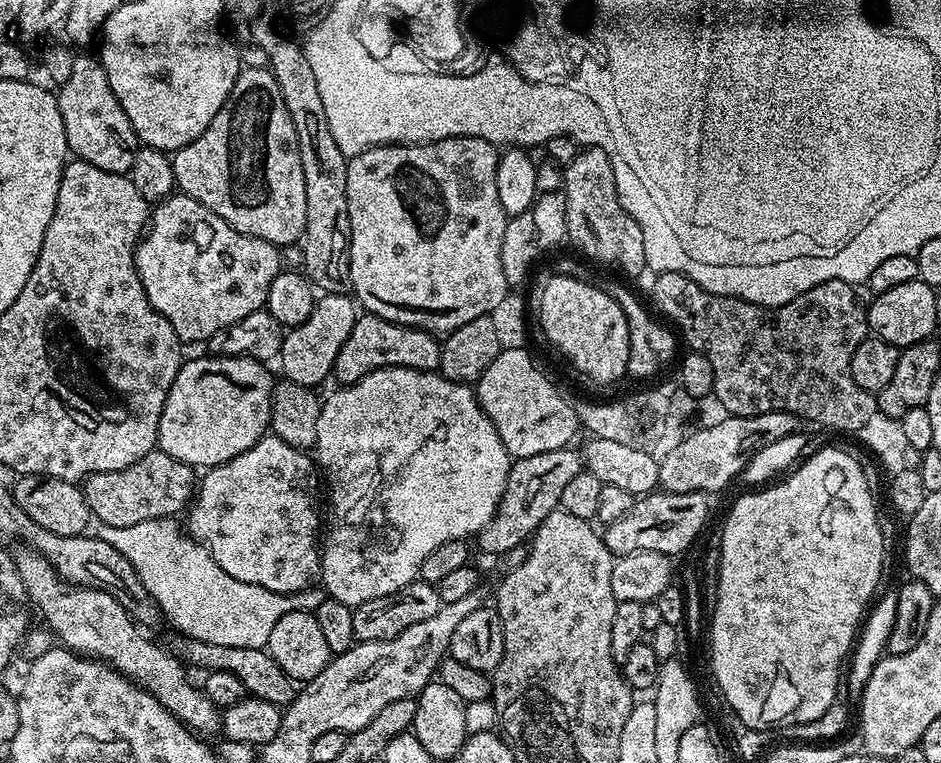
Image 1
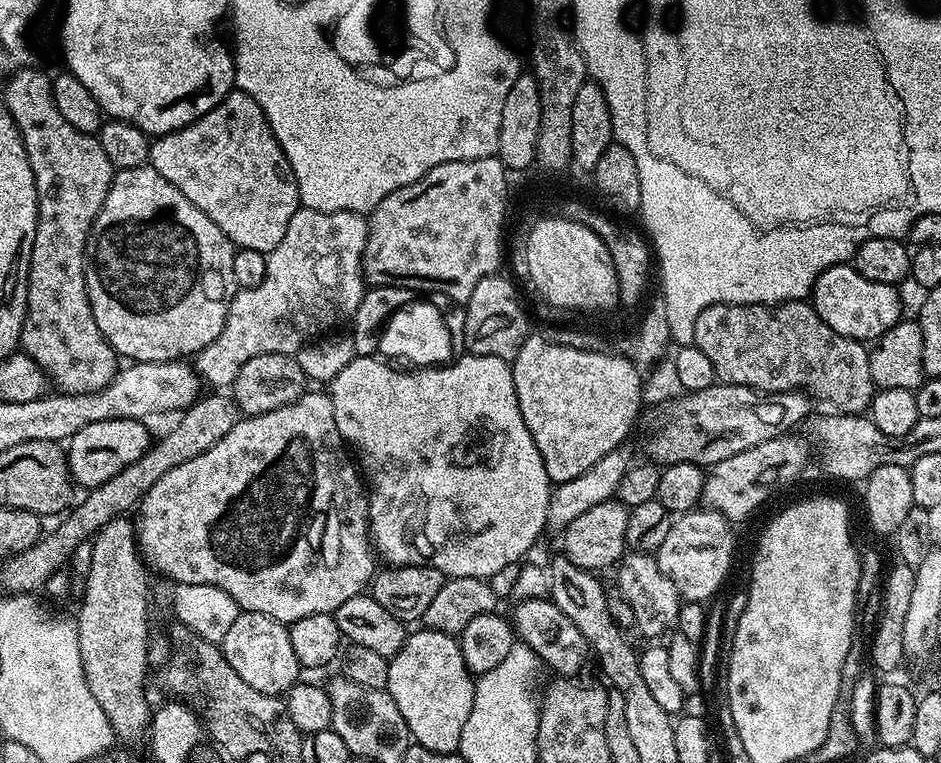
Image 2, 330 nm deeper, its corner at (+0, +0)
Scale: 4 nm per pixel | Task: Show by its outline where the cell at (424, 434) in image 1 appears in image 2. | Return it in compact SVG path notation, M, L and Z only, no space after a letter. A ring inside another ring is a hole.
M464 354L461 360L456 358L443 366L425 367L423 370L399 372L391 366L391 363L375 355L357 355L330 382L334 422L338 422L340 435L351 445L354 452L356 447L355 455L370 489L368 522L379 559L388 566L430 566L437 568L448 578L453 576L493 578L492 576L498 575L499 572L506 571L511 564L519 565L525 559L523 556L535 546L536 539L546 532L554 485L548 479L542 454L538 454L538 446L534 446L534 438L530 438L530 430L526 430L526 422L522 422L522 410L518 406L518 394L514 390L511 363L493 356Z

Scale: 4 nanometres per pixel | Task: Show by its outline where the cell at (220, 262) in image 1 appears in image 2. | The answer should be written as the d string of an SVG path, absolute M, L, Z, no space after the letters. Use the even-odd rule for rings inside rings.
M151 166L122 168L113 175L112 185L106 194L106 202L102 202L102 210L98 210L94 218L84 247L84 277L90 298L90 310L94 314L94 322L98 322L98 330L102 330L106 342L110 342L117 357L124 359L125 356L125 361L128 362L158 362L195 357L197 352L210 346L210 342L214 342L218 334L222 334L230 302L238 291L234 282L232 241L226 238L226 234L222 234L222 230L218 230L218 226L214 226L214 222L210 222L210 218L206 218L206 214L202 214L202 210L198 210L198 206L194 206L194 202L190 202L178 190L174 190L174 186L170 186L170 182L166 182L166 178L162 178L162 174L158 174L158 170L154 170Z

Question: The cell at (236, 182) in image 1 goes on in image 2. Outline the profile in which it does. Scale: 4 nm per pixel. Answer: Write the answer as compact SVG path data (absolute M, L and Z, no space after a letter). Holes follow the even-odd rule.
M233 90L214 110L210 110L202 118L185 128L166 132L151 141L148 150L148 164L174 186L226 238L231 240L237 249L249 248L265 254L274 250L278 242L286 235L286 226L290 226L290 218L302 207L296 179L292 173L290 162L274 134L270 130L270 122L258 106L258 102L242 91Z

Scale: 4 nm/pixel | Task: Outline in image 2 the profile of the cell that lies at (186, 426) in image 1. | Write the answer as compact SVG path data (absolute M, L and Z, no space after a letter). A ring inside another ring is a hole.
M103 420L79 428L66 444L68 472L73 481L79 487L81 484L84 490L91 490L114 478L114 474L126 466L138 462L138 458L145 456L150 447L148 426L142 420Z

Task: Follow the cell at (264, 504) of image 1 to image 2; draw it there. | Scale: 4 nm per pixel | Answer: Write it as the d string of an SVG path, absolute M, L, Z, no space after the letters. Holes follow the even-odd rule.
M305 391L290 406L282 406L278 410L270 410L270 414L258 414L257 416L244 416L237 419L236 424L210 450L198 454L198 458L190 458L190 462L182 462L182 466L174 466L170 474L162 474L158 482L144 495L138 505L140 520L135 521L136 538L140 546L141 557L149 569L161 572L169 576L176 584L205 584L206 586L218 586L218 590L226 590L230 598L240 609L246 612L266 614L278 622L291 625L298 622L298 618L307 618L309 614L335 614L338 606L349 598L361 595L364 588L373 583L377 575L378 556L374 551L372 533L368 522L368 498L365 481L362 472L354 463L353 457L348 457L349 449L346 441L340 435L338 422L334 422L334 406L331 395L327 391Z

